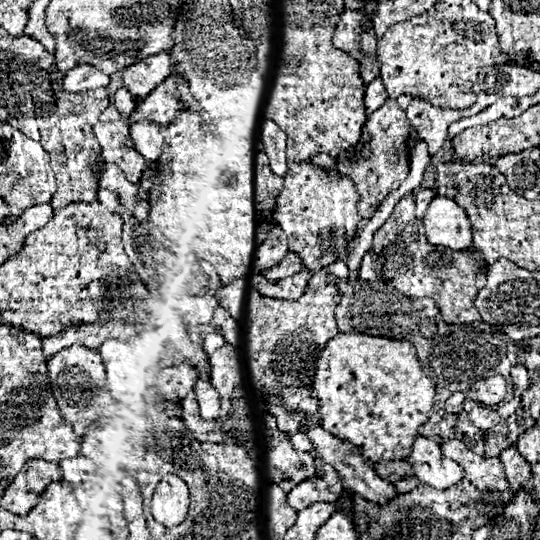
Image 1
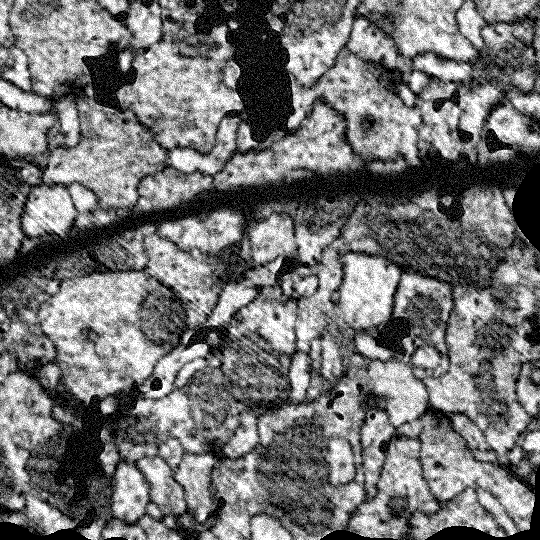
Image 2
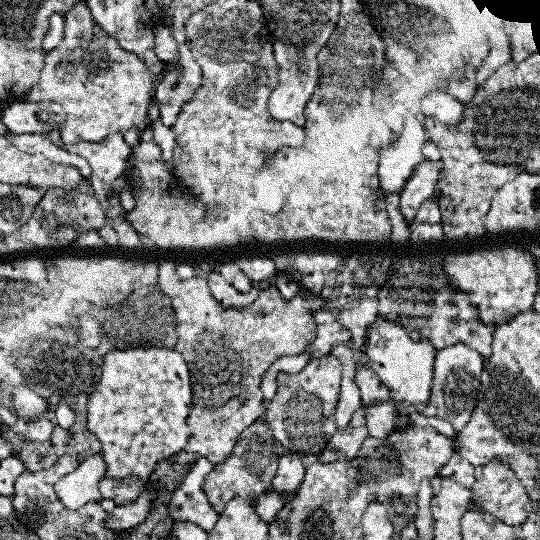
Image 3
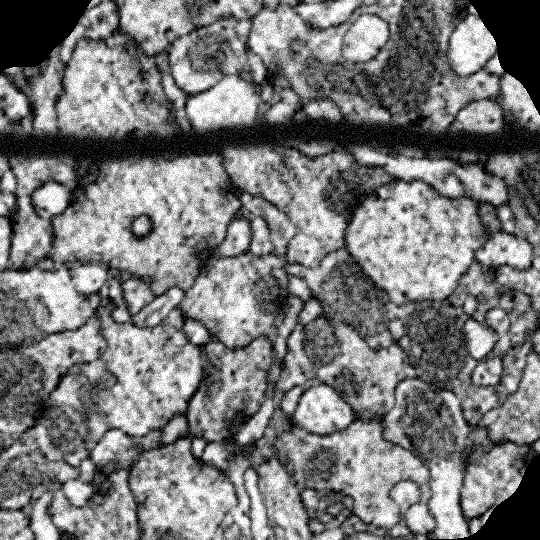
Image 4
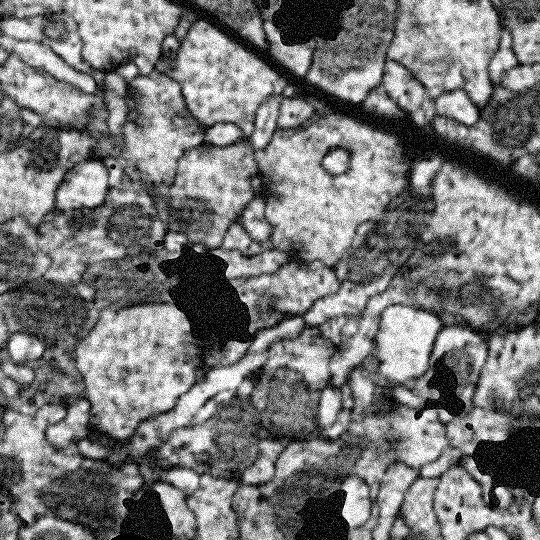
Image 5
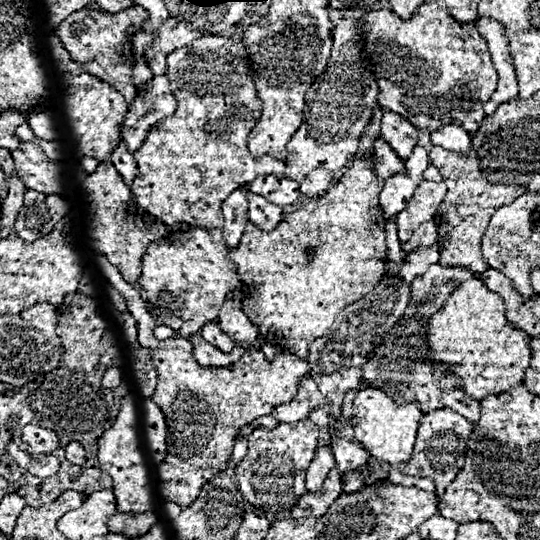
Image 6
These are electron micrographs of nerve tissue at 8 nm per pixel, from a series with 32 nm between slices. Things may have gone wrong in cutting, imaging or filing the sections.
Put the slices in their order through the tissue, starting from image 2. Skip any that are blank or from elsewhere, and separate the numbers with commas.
2, 5, 4, 1, 6, 3

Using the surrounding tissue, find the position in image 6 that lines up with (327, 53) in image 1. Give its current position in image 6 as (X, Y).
(178, 118)

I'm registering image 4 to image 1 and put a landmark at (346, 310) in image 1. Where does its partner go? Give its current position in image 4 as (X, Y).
(333, 265)

